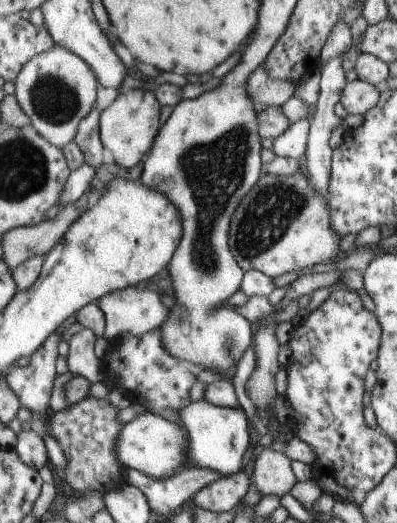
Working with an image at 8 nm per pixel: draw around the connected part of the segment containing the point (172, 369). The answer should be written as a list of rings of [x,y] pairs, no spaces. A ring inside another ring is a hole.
[[[160,329],[153,330],[151,333],[143,337],[133,337],[132,335],[124,335],[119,337],[119,341],[109,350],[109,353],[102,359],[104,361],[104,372],[106,373],[107,381],[113,385],[120,383],[127,394],[136,395],[137,397],[145,398],[149,405],[151,412],[169,418],[171,421],[179,422],[182,426],[182,420],[179,420],[178,411],[191,403],[190,389],[197,384],[197,375],[203,370],[207,370],[204,366],[194,364],[188,361],[183,361],[173,357],[166,349],[162,342]]]

